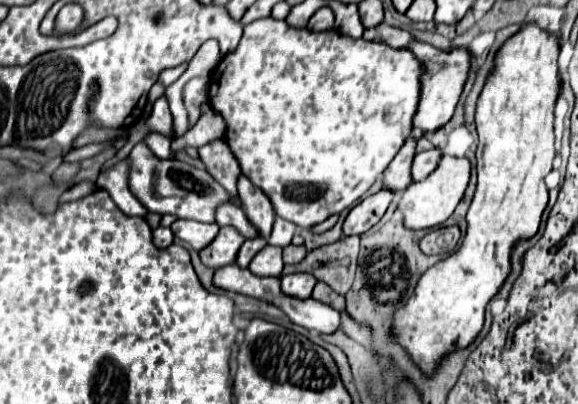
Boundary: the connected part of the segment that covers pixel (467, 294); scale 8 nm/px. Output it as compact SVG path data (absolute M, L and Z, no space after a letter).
M535 21L525 23L513 37L509 37L493 59L493 69L483 85L475 111L479 133L477 191L467 211L467 235L455 253L435 263L429 273L423 273L411 299L395 313L395 337L429 375L447 351L467 347L477 337L483 327L485 305L509 275L509 255L513 245L519 239L533 237L539 229L541 213L549 201L545 175L551 171L555 159L555 105L561 93L557 61L559 37L541 29Z

